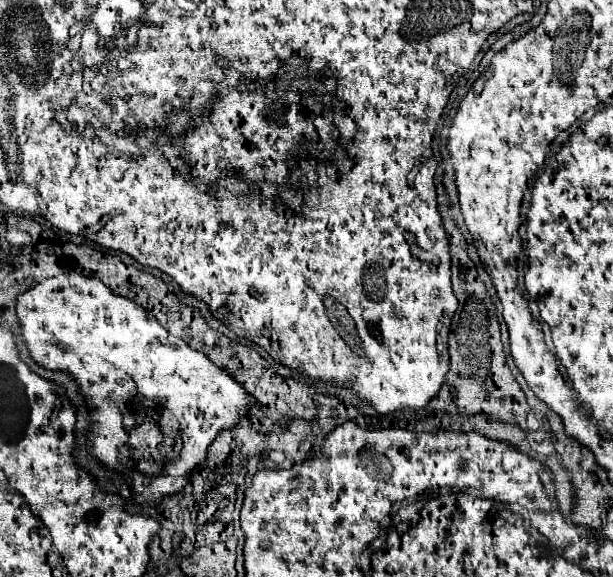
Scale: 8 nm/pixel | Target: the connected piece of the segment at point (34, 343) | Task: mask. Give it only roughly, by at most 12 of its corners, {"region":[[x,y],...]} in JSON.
{"region":[[97,279],[17,297],[71,373],[91,453],[137,501],[181,491],[253,401]]}

